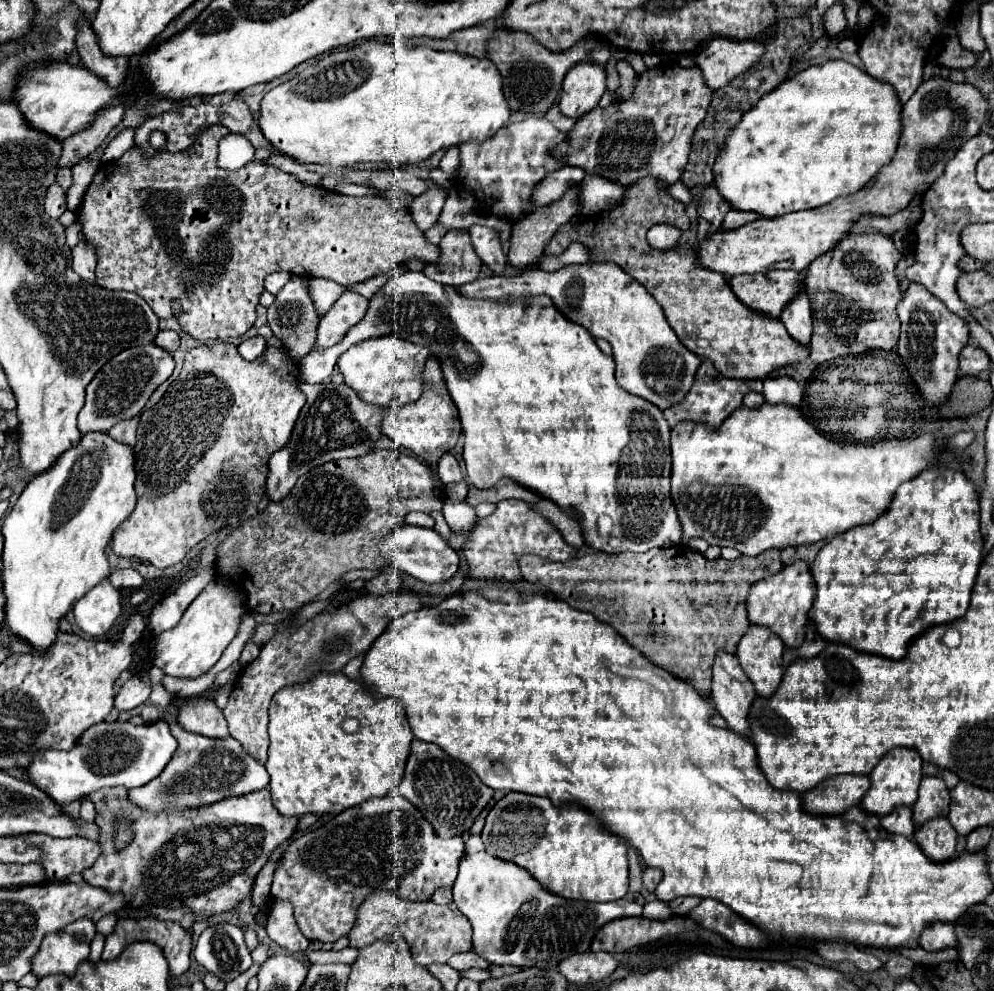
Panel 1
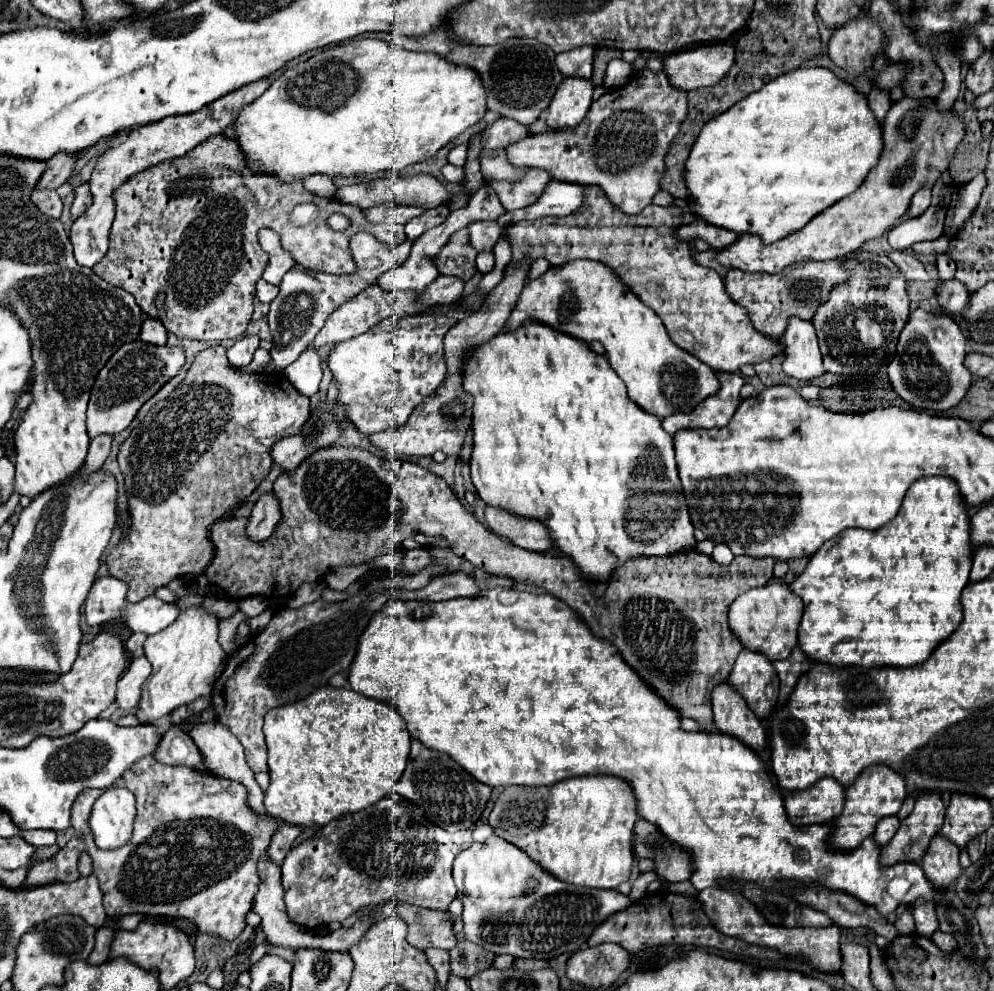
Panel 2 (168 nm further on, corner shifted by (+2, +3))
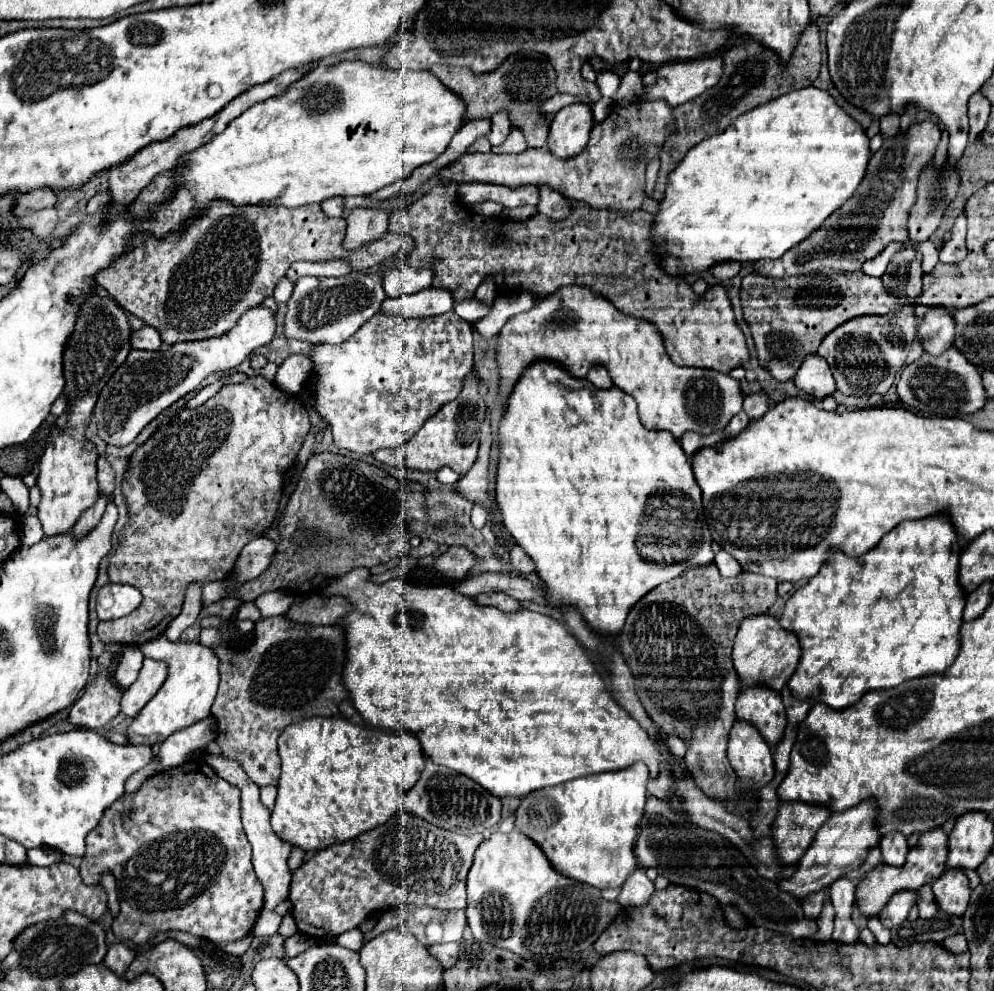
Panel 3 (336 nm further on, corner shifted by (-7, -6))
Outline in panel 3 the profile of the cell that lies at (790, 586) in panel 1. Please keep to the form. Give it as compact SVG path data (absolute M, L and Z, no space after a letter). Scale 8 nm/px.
M763 615L763 617L745 619L741 623L739 633L735 637L731 659L733 659L733 667L737 671L741 689L761 685L761 687L769 687L773 691L781 691L799 663L799 653L801 653L799 639L793 633L787 633L779 625L777 619L773 619L771 615Z

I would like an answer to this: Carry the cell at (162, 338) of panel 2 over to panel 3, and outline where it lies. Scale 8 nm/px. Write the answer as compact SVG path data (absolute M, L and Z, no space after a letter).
M143 325L141 329L131 333L131 347L133 349L143 349L143 351L157 351L161 347L159 331L149 327L149 325Z

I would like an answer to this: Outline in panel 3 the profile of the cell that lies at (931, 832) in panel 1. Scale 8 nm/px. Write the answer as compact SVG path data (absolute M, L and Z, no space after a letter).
M961 869L945 871L943 877L939 877L933 883L933 893L935 893L935 903L939 905L941 911L945 911L947 915L963 917L963 913L969 905L971 889L969 889L969 881Z

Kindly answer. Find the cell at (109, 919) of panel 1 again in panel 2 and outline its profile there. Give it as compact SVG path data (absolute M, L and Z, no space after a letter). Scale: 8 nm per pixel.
M128 914L128 916L118 918L118 920L116 920L116 926L122 928L122 930L134 930L142 918L144 918L142 914Z

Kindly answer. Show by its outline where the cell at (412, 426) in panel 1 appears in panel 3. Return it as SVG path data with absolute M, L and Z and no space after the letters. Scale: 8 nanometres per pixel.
M473 369L467 375L467 381L463 385L463 391L457 399L449 401L435 413L405 445L399 449L381 449L373 453L373 459L391 467L403 467L403 469L415 469L415 471L439 471L441 467L451 467L455 473L465 475L475 459L479 449L479 427L485 417L485 403L477 391L477 377Z

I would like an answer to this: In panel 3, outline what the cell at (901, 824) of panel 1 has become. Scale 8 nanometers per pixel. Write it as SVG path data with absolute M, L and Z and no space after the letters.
M895 831L895 833L887 833L881 839L881 853L883 853L883 863L893 865L893 867L901 867L905 865L907 859L907 839L903 837L903 833Z

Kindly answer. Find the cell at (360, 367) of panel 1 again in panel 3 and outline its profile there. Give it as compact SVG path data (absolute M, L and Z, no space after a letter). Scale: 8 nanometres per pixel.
M449 311L427 319L397 319L377 313L357 333L341 345L311 345L311 377L305 387L315 411L331 427L337 449L371 455L377 449L401 447L421 425L463 389L463 379L473 367L473 327L457 313Z

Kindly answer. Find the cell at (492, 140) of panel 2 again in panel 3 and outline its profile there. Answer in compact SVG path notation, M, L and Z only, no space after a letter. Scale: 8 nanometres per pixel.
M511 129L511 133L509 133L509 137L501 143L501 145L497 145L497 147L493 147L497 151L492 151L494 153L521 153L528 148L527 143L525 143L525 137L523 137L523 133L521 133L521 129Z

